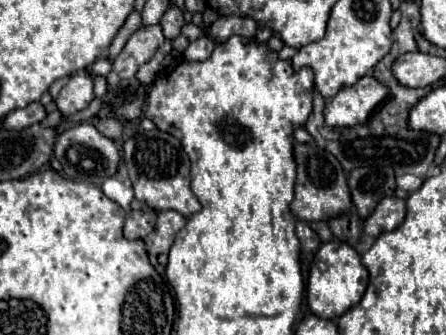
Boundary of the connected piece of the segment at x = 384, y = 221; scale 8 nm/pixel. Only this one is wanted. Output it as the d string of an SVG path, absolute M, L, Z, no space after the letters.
M389 196L383 198L383 202L379 202L379 206L375 208L375 212L365 220L365 234L377 238L383 232L391 232L395 230L405 218L405 200L397 198L397 196Z

